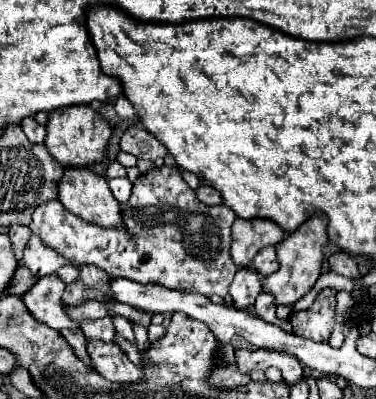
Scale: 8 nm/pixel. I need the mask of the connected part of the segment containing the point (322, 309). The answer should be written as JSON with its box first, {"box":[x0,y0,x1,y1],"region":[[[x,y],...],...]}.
{"box":[289,289,337,343],"region":[[[323,289],[309,309],[291,313],[289,321],[293,325],[295,335],[319,343],[329,341],[329,335],[335,325],[335,305],[337,305],[335,293],[337,293],[335,289]]]}

